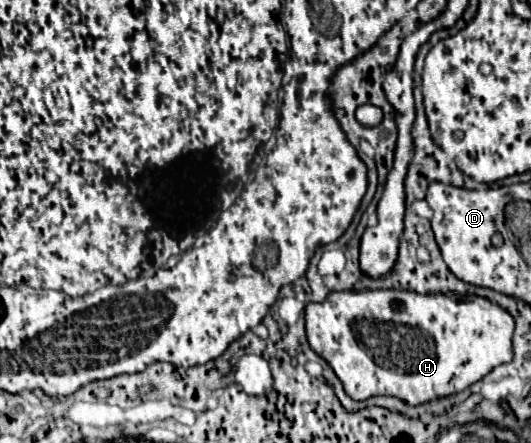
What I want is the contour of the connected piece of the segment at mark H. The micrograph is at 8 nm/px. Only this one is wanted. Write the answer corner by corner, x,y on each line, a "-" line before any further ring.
334,291
322,303
306,303
306,337
310,347
324,357
352,399
394,395
410,405
464,391
496,365
512,359
514,319
486,297
452,299
442,293
416,291

